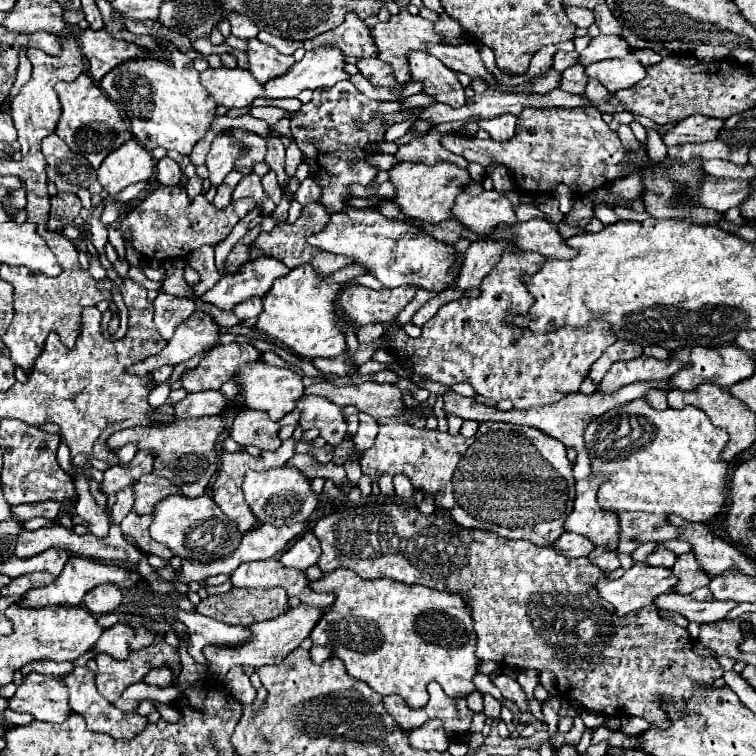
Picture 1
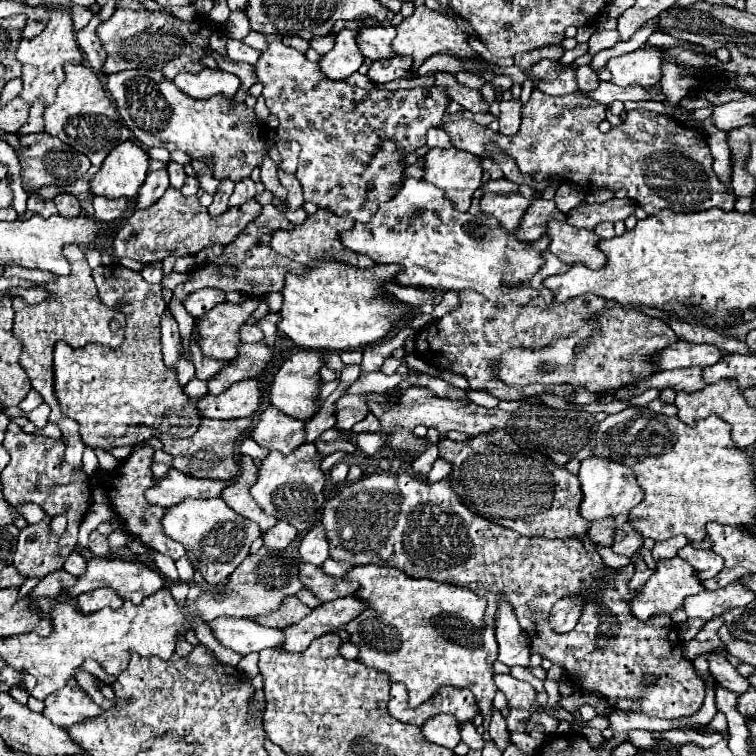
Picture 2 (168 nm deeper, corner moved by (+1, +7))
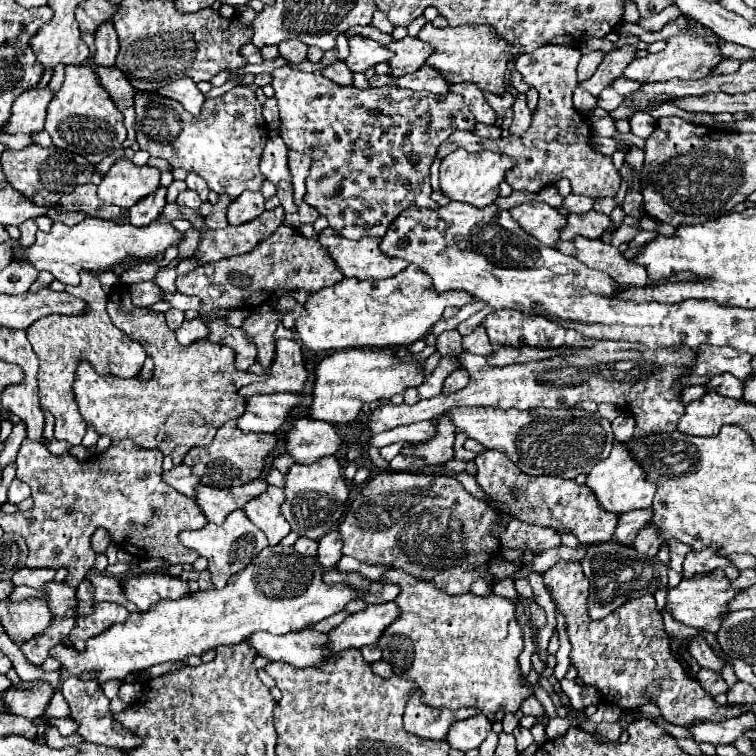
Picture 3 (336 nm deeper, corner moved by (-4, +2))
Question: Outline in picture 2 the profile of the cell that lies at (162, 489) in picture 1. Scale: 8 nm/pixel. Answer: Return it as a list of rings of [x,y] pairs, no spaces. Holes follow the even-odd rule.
[[[177,469],[169,471],[169,477],[161,479],[153,489],[145,493],[147,501],[161,507],[173,507],[185,501],[187,497],[193,499],[211,499],[221,497],[223,489],[227,487],[227,481],[217,479],[195,479],[189,475],[183,475]]]

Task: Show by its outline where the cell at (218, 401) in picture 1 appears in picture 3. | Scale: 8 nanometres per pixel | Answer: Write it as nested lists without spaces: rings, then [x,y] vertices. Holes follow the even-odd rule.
[[[296,394],[252,396],[246,400],[244,414],[236,420],[238,428],[242,432],[276,432],[292,406],[298,406]]]

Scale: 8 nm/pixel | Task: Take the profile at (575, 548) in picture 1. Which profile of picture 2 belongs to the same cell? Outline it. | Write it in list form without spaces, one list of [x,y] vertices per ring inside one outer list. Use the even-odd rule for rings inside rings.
[[[611,517],[593,521],[593,525],[591,525],[591,529],[589,529],[589,537],[591,537],[591,541],[597,543],[597,545],[607,545],[607,547],[611,547],[611,545],[613,545],[613,537],[615,537],[615,521],[613,521]]]

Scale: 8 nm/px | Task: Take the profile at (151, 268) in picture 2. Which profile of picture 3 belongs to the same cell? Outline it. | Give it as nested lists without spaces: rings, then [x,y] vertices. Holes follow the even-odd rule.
[[[194,228],[186,230],[186,232],[184,232],[184,238],[182,238],[182,242],[180,242],[180,246],[178,246],[180,254],[178,254],[178,258],[176,258],[170,265],[174,264],[175,266],[182,260],[182,258],[190,258],[190,256],[194,254],[196,246],[198,246],[198,240],[200,240],[200,232],[198,232],[198,230],[194,230]]]

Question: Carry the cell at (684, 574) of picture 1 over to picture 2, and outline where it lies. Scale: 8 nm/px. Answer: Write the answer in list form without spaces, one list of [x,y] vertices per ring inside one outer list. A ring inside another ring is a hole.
[[[685,545],[683,549],[679,549],[679,557],[689,561],[705,579],[711,579],[713,575],[717,575],[723,569],[723,561],[721,557],[717,557],[717,553],[713,551],[703,551],[703,549],[695,549],[691,545]]]

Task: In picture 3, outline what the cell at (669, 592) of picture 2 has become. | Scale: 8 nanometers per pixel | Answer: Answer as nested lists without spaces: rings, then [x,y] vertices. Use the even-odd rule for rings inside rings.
[[[714,570],[710,574],[696,574],[692,578],[682,578],[678,586],[668,590],[668,598],[666,598],[666,610],[670,612],[670,616],[686,626],[692,628],[704,628],[712,634],[718,632],[720,628],[720,616],[726,610],[726,604],[732,600],[732,596],[736,594],[734,588],[730,588],[730,580],[724,576],[722,570]]]

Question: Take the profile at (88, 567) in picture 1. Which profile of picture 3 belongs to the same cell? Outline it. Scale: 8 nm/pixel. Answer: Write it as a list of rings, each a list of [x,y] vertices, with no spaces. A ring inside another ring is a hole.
[[[148,572],[122,580],[122,594],[128,602],[136,604],[138,610],[148,610],[160,600],[176,600],[188,594],[188,584],[164,572]]]

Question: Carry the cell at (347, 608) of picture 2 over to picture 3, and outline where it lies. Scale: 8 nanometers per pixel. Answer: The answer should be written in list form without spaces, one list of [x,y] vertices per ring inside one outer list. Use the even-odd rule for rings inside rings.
[[[394,602],[372,604],[360,612],[350,614],[340,626],[328,632],[330,650],[340,652],[344,648],[362,648],[374,644],[382,630],[398,616],[398,606]]]

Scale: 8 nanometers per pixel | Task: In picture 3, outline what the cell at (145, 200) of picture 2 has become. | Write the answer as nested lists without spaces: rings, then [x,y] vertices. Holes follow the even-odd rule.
[[[160,186],[152,196],[142,198],[142,202],[134,204],[128,212],[130,212],[130,222],[134,226],[148,226],[150,222],[154,222],[162,210],[166,206],[166,188]]]

